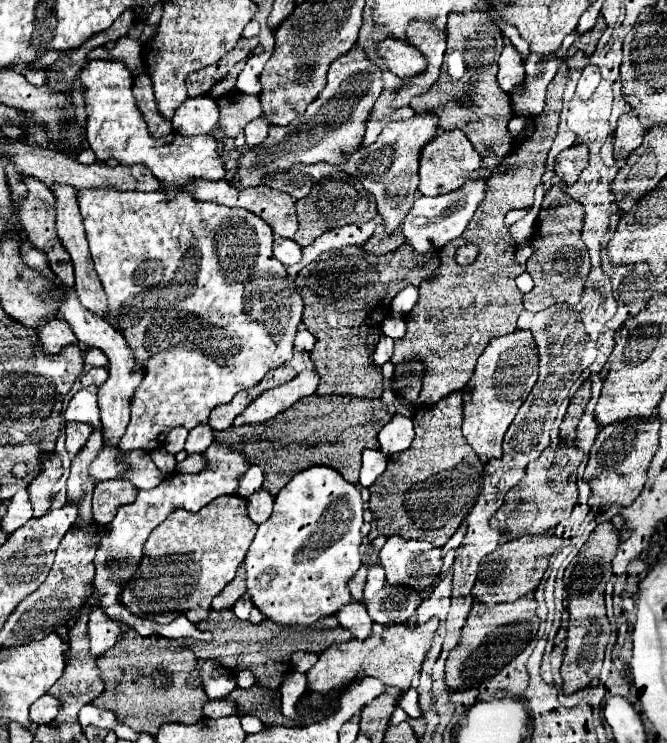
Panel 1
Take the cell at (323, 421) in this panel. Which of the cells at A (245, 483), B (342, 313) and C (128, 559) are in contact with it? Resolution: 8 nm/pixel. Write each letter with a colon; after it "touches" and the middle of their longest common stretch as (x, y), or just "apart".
A: touches (262, 471)
B: touches (346, 395)
C: touches (241, 454)

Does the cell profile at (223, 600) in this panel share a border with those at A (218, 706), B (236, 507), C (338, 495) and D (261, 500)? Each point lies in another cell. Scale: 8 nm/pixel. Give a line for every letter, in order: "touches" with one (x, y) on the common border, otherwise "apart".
A: apart
B: touches (225, 585)
C: touches (245, 577)
D: apart

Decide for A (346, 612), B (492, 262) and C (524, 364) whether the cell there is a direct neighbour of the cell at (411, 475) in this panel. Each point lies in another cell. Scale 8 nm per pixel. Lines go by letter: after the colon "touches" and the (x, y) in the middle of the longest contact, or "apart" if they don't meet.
A: apart
B: touches (438, 400)
C: touches (461, 427)

